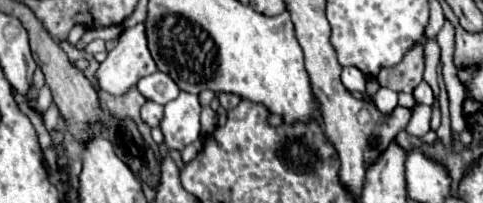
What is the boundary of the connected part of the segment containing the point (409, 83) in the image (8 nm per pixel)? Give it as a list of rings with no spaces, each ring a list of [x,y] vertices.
[[[423,42],[415,46],[415,50],[409,50],[403,58],[403,62],[397,68],[381,70],[377,80],[383,88],[395,90],[395,92],[413,92],[421,80],[423,80]]]

